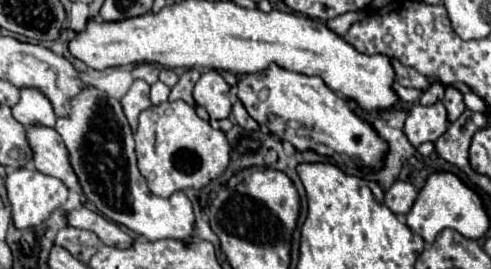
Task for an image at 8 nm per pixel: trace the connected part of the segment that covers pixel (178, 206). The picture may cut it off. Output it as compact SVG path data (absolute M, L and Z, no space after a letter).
M89 86L69 102L69 114L57 120L55 130L61 134L69 150L71 166L87 200L105 218L123 224L147 240L173 238L181 240L183 244L193 240L195 214L191 200L183 192L175 192L171 198L151 194L137 168L133 132L117 100L109 98L103 90Z

